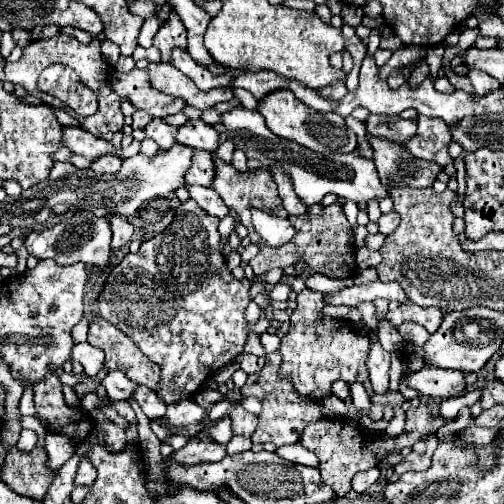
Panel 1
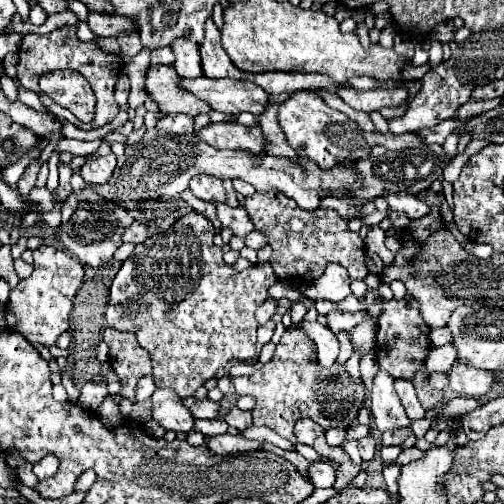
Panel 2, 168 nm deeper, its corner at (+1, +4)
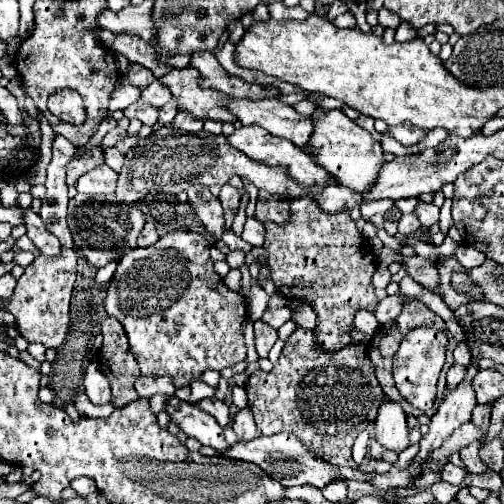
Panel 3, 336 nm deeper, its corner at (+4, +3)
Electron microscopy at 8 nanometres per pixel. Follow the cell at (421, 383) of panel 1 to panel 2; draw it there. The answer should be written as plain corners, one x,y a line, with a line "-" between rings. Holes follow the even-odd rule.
455,364
447,372
449,388
467,398
483,398
495,386
495,374
489,370
479,370
465,364

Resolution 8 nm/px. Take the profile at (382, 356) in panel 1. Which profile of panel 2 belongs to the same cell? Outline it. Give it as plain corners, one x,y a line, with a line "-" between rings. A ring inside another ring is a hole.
379,370
379,374
373,380
371,388
371,414
373,414
373,426
379,432
395,430
395,428
409,428
411,420
407,418
403,404
395,392
393,378

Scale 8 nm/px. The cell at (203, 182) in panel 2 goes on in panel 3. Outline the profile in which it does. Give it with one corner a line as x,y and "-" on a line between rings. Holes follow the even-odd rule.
192,184
187,189
188,203
194,209
198,219
204,223
204,227
220,239
224,227
222,217
222,205
209,191
208,187
201,184

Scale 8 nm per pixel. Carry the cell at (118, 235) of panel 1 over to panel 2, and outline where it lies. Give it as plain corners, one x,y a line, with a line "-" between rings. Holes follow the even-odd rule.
133,222
133,226
127,228
127,232
123,234
123,240
131,242
131,244
141,244
147,238
149,238
149,228
141,222

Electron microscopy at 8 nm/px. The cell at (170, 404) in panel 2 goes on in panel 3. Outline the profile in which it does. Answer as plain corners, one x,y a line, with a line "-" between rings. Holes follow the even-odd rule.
172,395
166,401
166,413
172,417
172,421
176,421
176,425
180,425
180,429
188,437
198,439
202,445
210,445
218,451
228,447
222,427
212,419
210,413
204,413
196,405
190,405
186,401
180,403
180,399

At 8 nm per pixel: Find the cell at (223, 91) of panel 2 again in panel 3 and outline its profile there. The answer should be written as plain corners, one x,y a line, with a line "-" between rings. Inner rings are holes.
228,97
226,109
238,117
242,125
260,125
272,135
290,139
296,147
304,151
304,143
308,143
308,135
312,133
310,117
296,113
290,105
280,103
278,99
244,99
244,97

